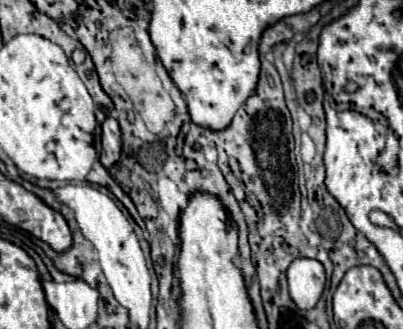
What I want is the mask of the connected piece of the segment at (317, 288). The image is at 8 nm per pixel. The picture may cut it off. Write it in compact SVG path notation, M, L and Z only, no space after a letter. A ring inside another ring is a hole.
M297 257L287 269L289 295L299 309L313 309L325 289L325 269L317 259Z

